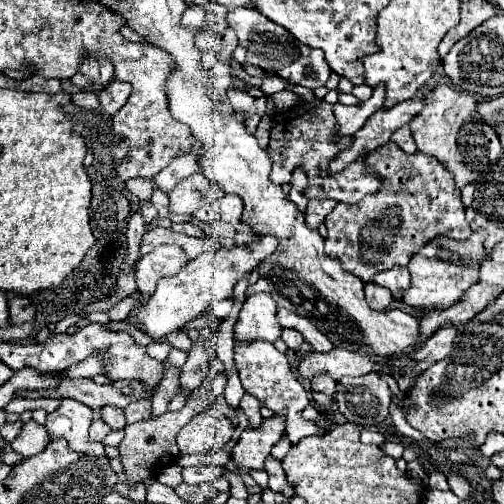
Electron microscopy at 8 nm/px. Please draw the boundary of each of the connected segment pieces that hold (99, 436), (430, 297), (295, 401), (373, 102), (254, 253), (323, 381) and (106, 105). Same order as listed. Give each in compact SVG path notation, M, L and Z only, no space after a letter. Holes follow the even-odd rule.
M95 419L93 425L91 425L91 429L89 429L89 437L91 437L93 441L103 441L109 431L111 431L111 427L109 427L107 423L103 423L101 419Z
M483 229L475 231L467 241L455 241L445 236L437 236L430 241L425 247L411 257L407 269L411 273L411 289L405 291L403 301L409 307L415 309L431 309L431 307L451 307L455 305L461 295L479 279L479 267L485 259L489 259L489 253L483 249L487 233ZM439 247L445 247L451 251L451 257L441 257ZM461 257L467 257L467 263L461 261Z
M255 341L255 343L237 343L235 345L235 365L239 369L239 379L245 391L255 395L265 407L287 413L287 439L289 443L299 443L307 435L323 435L325 431L319 429L313 421L305 421L301 417L301 411L309 405L309 395L303 383L295 377L295 373L289 367L289 361L283 353L279 353L271 343L267 341Z
M383 83L373 89L371 99L363 101L357 107L347 107L347 105L337 103L335 105L335 119L337 119L339 131L345 135L353 135L355 131L359 131L365 125L365 119L369 119L369 115L383 109L383 103L385 103L385 85Z
M265 235L265 237L255 237L249 245L233 245L231 249L219 247L211 253L203 253L191 263L187 263L187 267L179 271L175 277L161 279L161 283L157 285L157 291L149 297L147 305L139 311L133 311L131 315L135 315L143 323L145 333L149 337L153 339L165 337L167 333L173 333L185 323L189 323L191 319L195 319L209 305L233 297L235 283L243 275L253 273L257 265L265 257L269 257L275 249L277 249L277 239L273 239L271 235Z
M323 375L311 379L311 389L313 389L313 391L321 391L321 393L325 393L325 395L329 395L329 397L335 393L335 385L337 385L337 383L335 383L333 379L323 377Z
M111 81L101 93L99 93L99 101L101 101L101 109L109 115L115 115L129 99L131 95L131 85L123 83L123 81Z

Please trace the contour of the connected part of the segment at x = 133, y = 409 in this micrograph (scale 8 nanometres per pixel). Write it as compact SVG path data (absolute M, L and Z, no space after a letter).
M145 397L141 401L133 401L131 405L127 405L125 407L125 415L127 415L127 425L155 419L153 409L151 409L151 397Z

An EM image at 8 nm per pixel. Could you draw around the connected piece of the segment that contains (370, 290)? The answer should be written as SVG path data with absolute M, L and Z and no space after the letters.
M367 283L365 285L365 299L369 303L371 309L375 311L385 311L391 307L393 303L393 297L391 297L391 291L385 289L385 287L379 287L375 283Z

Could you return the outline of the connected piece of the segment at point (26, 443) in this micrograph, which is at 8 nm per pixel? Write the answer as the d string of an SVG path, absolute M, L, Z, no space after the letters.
M27 421L23 425L23 431L21 435L11 442L11 446L15 453L23 455L25 459L41 453L45 449L45 445L49 443L49 435L45 431L45 427L33 423L33 421Z

